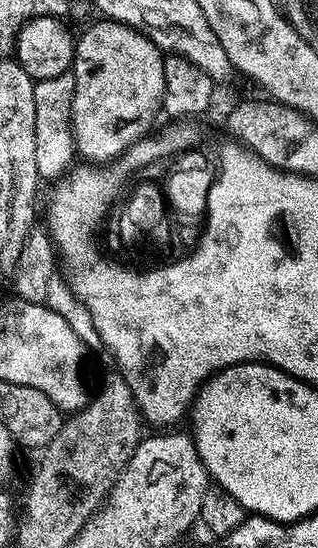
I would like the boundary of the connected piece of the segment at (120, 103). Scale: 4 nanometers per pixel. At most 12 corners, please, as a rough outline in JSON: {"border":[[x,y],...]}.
{"border":[[97,20],[74,43],[74,144],[96,164],[151,133],[164,57]]}

